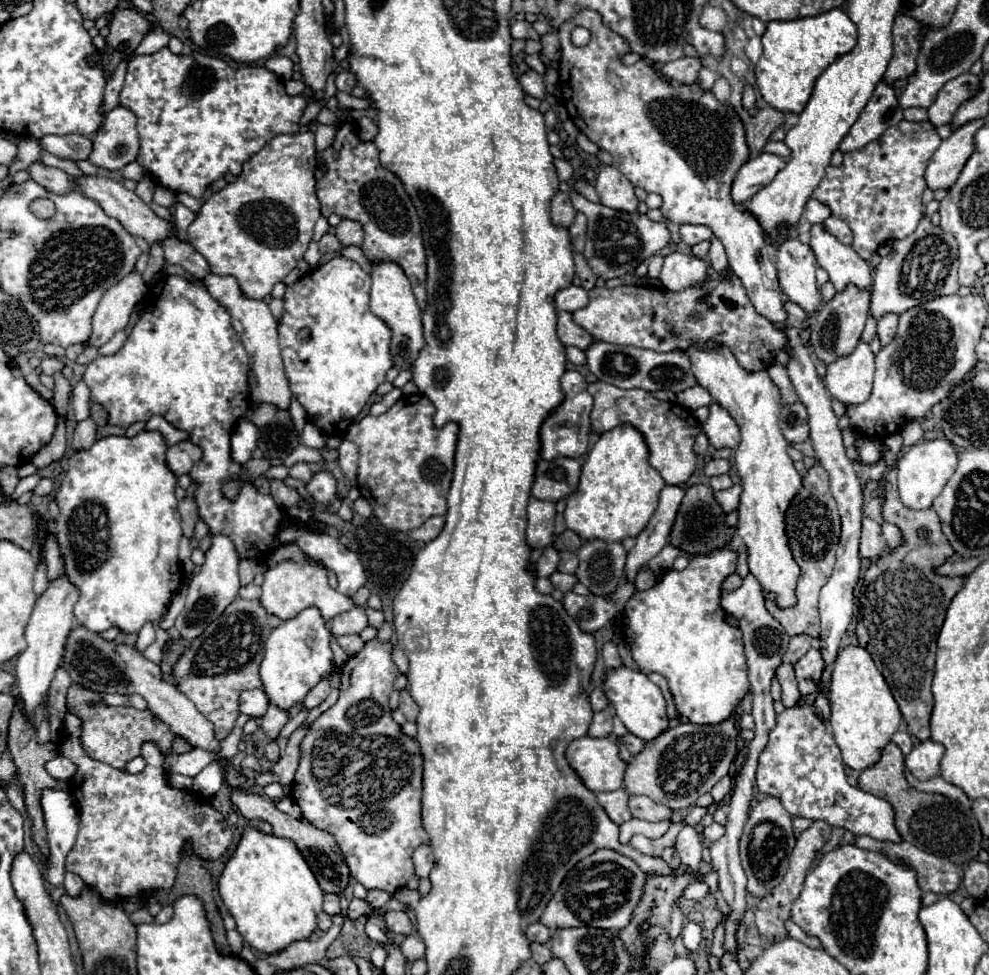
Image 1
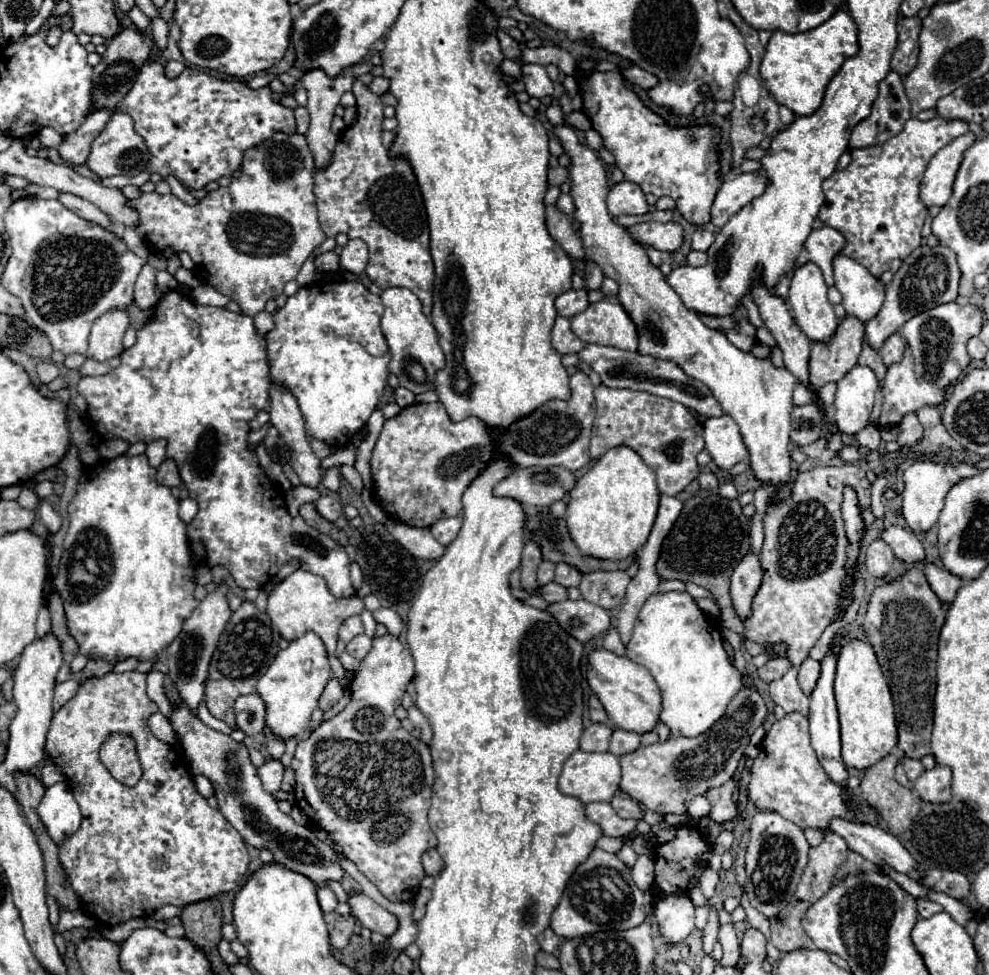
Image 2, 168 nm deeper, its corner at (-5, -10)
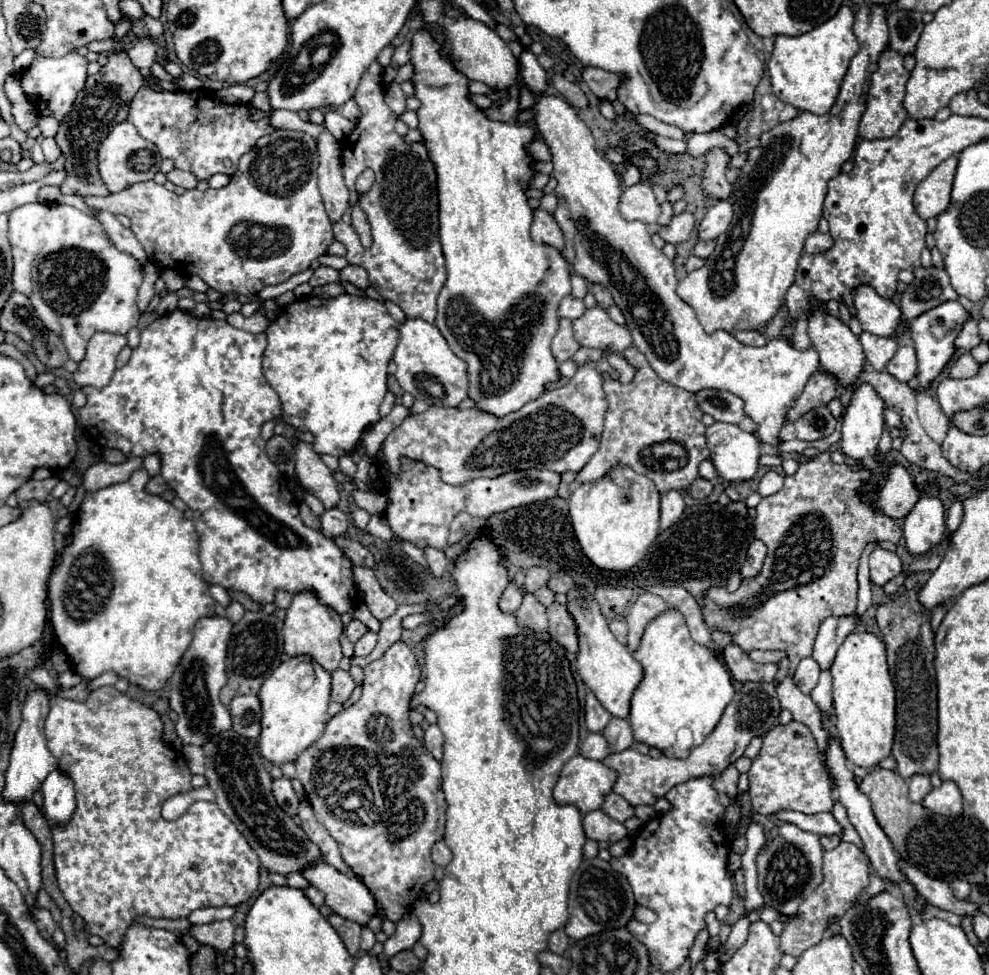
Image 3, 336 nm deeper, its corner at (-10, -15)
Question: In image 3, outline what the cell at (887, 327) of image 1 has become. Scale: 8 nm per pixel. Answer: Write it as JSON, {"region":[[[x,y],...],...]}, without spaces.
{"region":[[[911,344],[899,346],[895,356],[889,360],[889,364],[885,366],[885,370],[895,376],[899,382],[909,382],[911,378],[915,378],[917,372],[917,358],[915,358],[915,348]]]}

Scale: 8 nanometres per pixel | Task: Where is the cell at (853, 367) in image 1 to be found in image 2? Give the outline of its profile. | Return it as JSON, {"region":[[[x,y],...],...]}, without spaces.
{"region":[[[856,365],[838,381],[834,399],[836,427],[844,435],[856,435],[870,425],[870,413],[874,407],[874,395],[878,389],[876,375],[870,367]]]}

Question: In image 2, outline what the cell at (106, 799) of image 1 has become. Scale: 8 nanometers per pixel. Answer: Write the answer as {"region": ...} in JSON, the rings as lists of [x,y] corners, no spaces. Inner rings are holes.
{"region":[[[106,673],[104,677],[92,677],[80,685],[78,693],[54,713],[46,735],[44,747],[50,759],[62,769],[82,811],[78,831],[70,835],[70,839],[58,843],[60,863],[82,905],[90,905],[84,907],[84,911],[106,925],[118,925],[132,917],[148,917],[164,905],[186,907],[228,893],[238,887],[250,863],[250,853],[238,831],[234,831],[222,813],[210,807],[196,791],[192,775],[176,751],[150,731],[148,717],[156,711],[158,705],[146,695],[144,673]],[[116,733],[128,735],[136,743],[138,761],[144,773],[134,787],[118,783],[98,757],[102,743]]]}

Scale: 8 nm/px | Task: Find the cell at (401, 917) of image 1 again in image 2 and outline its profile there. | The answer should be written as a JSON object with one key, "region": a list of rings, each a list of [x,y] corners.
{"region":[[[350,891],[348,893],[348,907],[352,917],[370,931],[378,931],[384,937],[390,937],[398,929],[398,921],[392,913],[388,913],[384,907],[380,907],[376,901],[366,897],[362,891]]]}

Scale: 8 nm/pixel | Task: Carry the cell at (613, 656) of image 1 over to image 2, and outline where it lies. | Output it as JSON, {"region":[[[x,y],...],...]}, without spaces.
{"region":[[[614,627],[610,631],[606,631],[606,635],[602,635],[602,645],[608,651],[614,651],[616,655],[624,655],[624,643],[620,641],[620,635],[618,635],[618,631]]]}

